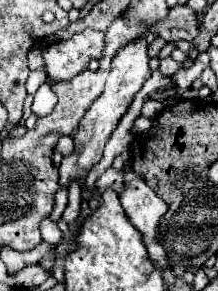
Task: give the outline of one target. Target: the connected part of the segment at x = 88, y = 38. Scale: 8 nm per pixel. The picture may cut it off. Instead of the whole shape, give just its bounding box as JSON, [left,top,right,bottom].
[42,29,104,81]

